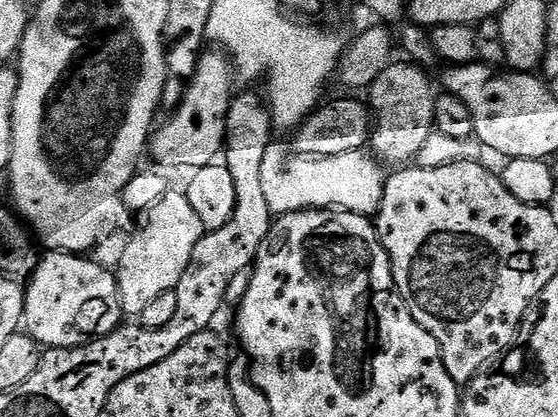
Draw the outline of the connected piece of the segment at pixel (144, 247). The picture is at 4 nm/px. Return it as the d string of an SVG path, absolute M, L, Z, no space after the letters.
M176 188L152 204L152 208L144 212L144 218L142 228L129 240L116 265L123 313L134 318L139 317L158 296L177 289L179 280L194 258L196 244L204 233L192 204L185 193Z

